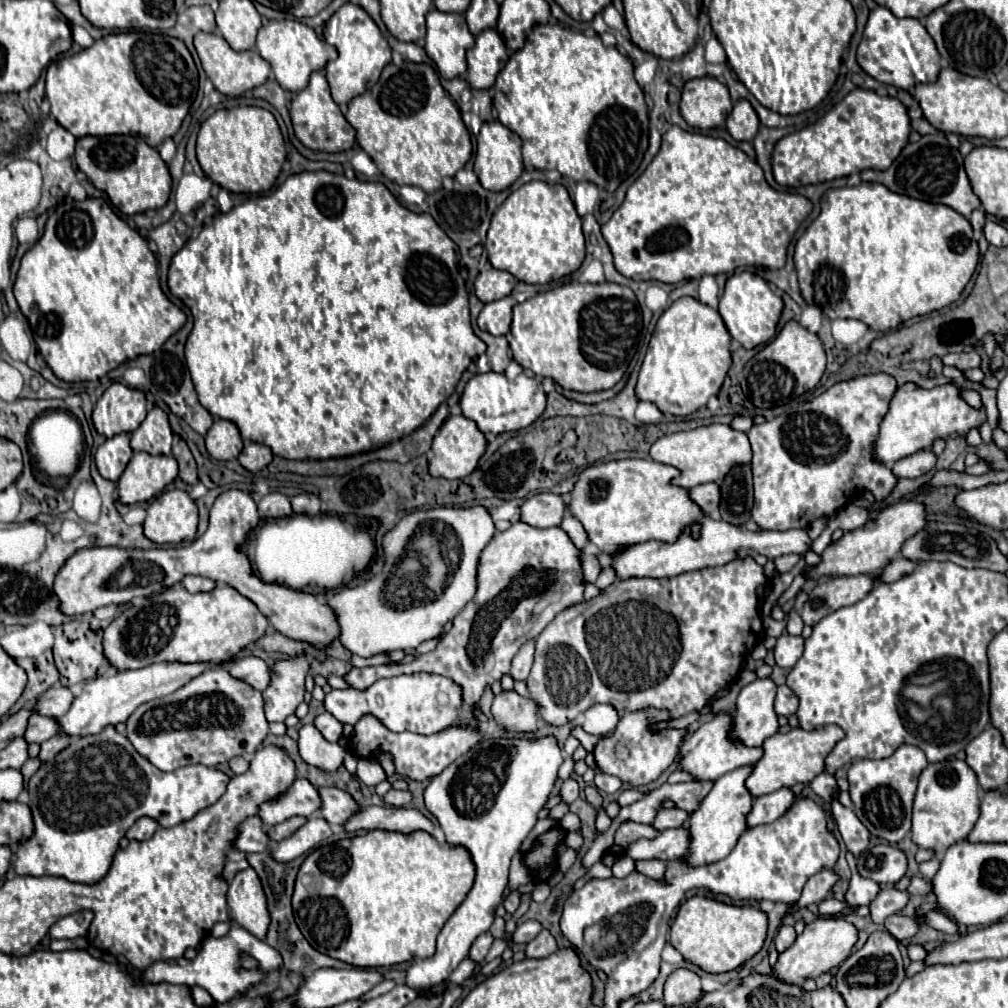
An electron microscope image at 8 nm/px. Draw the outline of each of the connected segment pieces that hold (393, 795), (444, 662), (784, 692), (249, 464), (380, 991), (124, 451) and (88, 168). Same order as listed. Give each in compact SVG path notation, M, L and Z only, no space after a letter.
M390 789L390 791L384 795L384 803L390 805L390 807L406 807L410 801L412 801L410 791L396 791L396 789Z
M520 521L512 523L506 531L496 533L492 537L492 541L484 547L484 551L480 553L480 559L478 559L476 585L478 585L478 589L476 589L474 599L454 617L450 633L436 645L434 651L418 655L412 663L406 663L406 665L392 665L392 667L378 665L378 667L362 667L362 669L352 667L344 675L344 681L348 683L348 687L364 691L382 677L430 671L430 673L450 677L454 683L458 683L462 687L464 709L472 709L472 715L476 719L480 715L478 705L480 705L480 697L482 697L484 689L488 685L492 685L494 681L500 681L510 671L510 663L512 663L514 655L518 653L518 649L526 641L536 639L544 631L544 627L556 617L556 613L560 613L562 609L572 607L576 603L582 603L584 589L586 589L586 581L584 581L580 559L578 559L578 549L568 539L568 535L560 527L536 529L536 527L528 527L526 523L520 523Z
M786 685L778 687L774 711L776 711L776 715L784 715L784 717L790 717L796 713L796 695L792 695L792 691Z
M246 443L242 453L238 455L238 461L242 463L242 467L246 467L248 471L256 473L260 469L264 469L270 461L272 461L272 451L262 445L262 443Z
M384 980L383 982L377 984L375 987L373 987L369 992L362 995L360 997L360 999L362 1001L368 1001L368 1000L374 999L376 997L379 997L380 995L383 995L383 994L391 991L394 986L395 986L394 981Z
M120 433L120 435L114 435L114 437L106 439L96 449L94 462L104 479L118 481L118 477L122 475L124 467L130 461L130 457L132 457L130 435L128 433Z
M106 135L106 137L82 137L76 143L74 161L80 171L88 175L96 189L104 191L112 205L124 215L144 213L148 209L160 209L168 203L172 191L172 177L168 165L160 153L136 135Z

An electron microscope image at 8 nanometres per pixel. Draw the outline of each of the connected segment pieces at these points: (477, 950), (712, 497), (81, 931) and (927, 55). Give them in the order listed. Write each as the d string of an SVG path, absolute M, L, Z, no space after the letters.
M482 933L470 947L470 959L472 961L482 961L486 957L492 941L494 941L494 937L490 933Z
M702 483L692 489L688 489L688 497L706 513L712 517L720 517L718 505L720 505L720 487L716 483Z
M80 911L80 913L66 915L66 917L58 919L50 927L48 935L50 935L50 939L76 939L76 937L86 937L88 927L92 923L92 917L94 917L92 911Z
M878 5L868 17L864 37L858 45L858 65L880 83L894 85L894 87L900 87L900 89L910 89L918 83L934 83L938 79L940 53L934 45L934 39L930 37L930 33L926 31L926 27L918 19L910 19L910 17L908 19L898 19L888 7Z

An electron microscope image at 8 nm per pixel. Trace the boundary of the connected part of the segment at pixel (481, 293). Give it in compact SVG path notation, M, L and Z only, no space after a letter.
M486 267L480 271L478 279L474 281L474 289L476 289L476 297L482 303L490 303L490 301L510 295L516 283L518 283L518 279L514 275L510 275L508 271Z

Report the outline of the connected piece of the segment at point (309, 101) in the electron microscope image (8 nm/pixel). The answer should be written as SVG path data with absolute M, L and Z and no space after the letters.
M316 71L310 77L310 83L304 91L300 91L296 95L296 99L290 105L290 117L294 123L294 131L296 137L306 145L312 147L314 151L342 151L342 149L350 149L354 145L354 127L346 121L346 117L342 115L340 107L334 103L334 99L330 97L330 87L328 81L324 77L324 73Z

